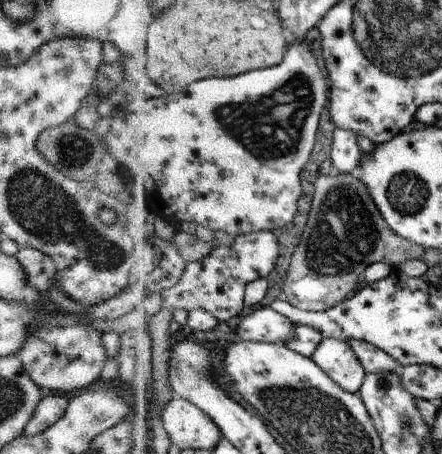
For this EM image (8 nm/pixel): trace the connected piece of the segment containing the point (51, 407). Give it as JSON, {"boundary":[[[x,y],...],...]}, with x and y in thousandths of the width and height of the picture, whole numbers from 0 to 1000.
{"boundary":[[[120,868],[97,874],[84,888],[75,916],[52,943],[50,958],[72,963],[102,952],[143,916],[156,883],[147,872],[120,872]]]}

